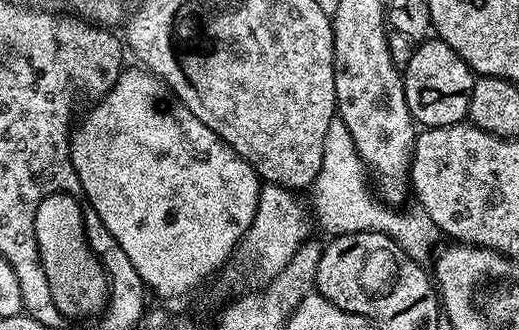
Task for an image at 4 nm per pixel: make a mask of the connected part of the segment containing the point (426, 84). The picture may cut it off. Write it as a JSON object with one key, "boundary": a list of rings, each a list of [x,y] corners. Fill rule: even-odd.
{"boundary":[[[434,36],[419,41],[412,52],[412,60],[408,60],[402,74],[404,96],[415,123],[419,127],[429,128],[451,126],[463,121],[468,115],[475,77],[469,64],[441,38]]]}

